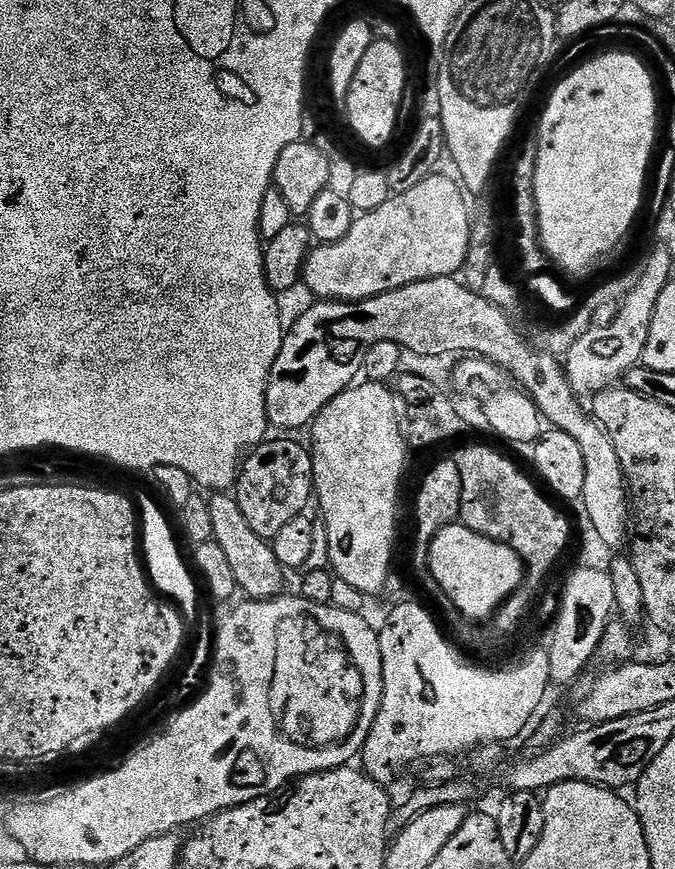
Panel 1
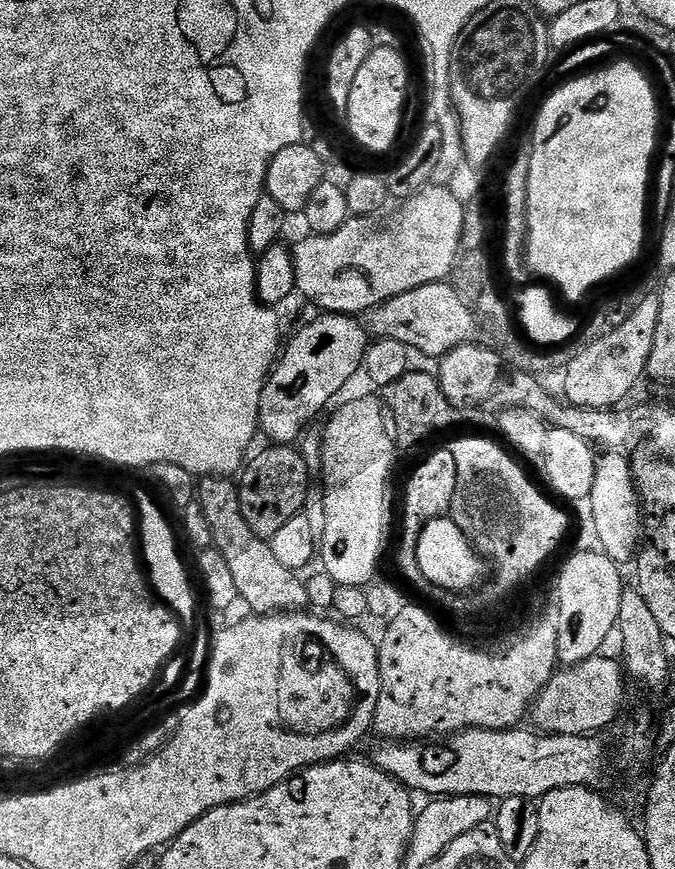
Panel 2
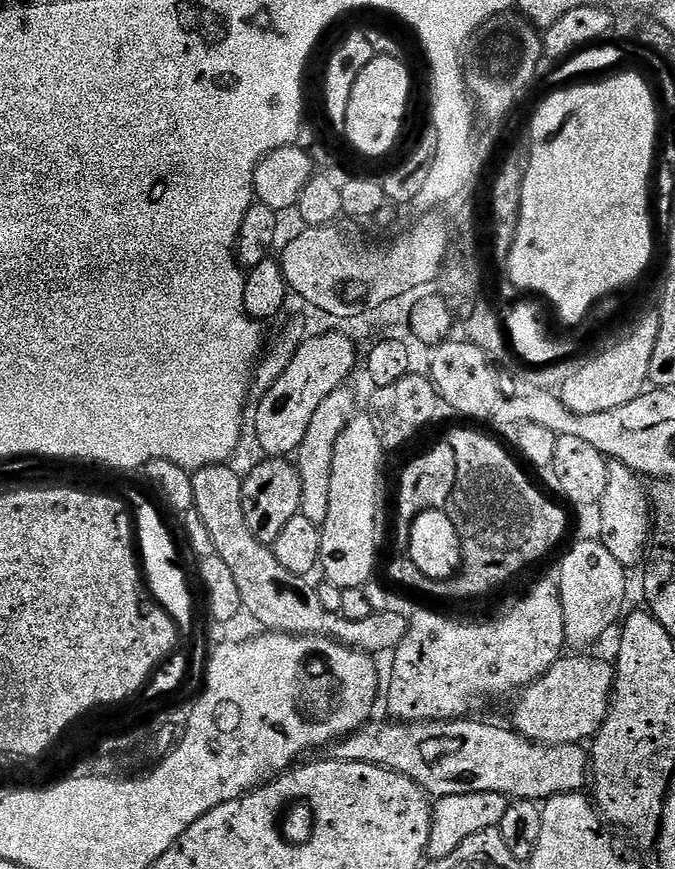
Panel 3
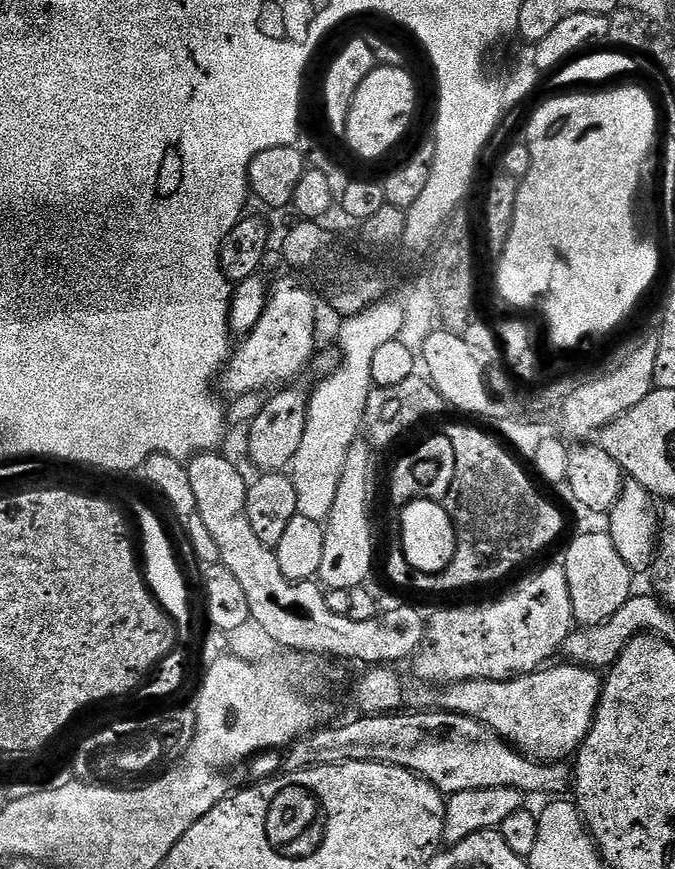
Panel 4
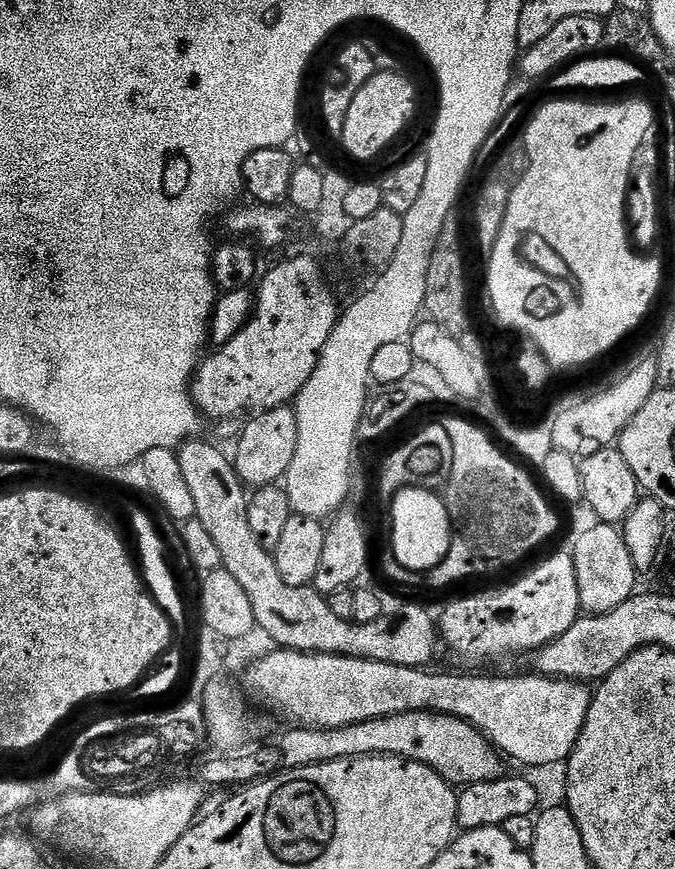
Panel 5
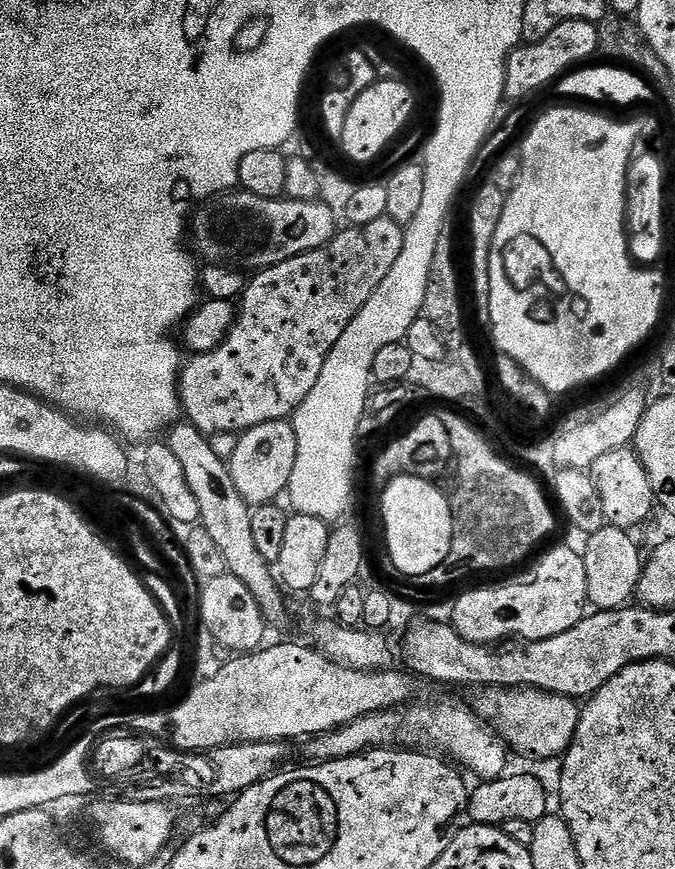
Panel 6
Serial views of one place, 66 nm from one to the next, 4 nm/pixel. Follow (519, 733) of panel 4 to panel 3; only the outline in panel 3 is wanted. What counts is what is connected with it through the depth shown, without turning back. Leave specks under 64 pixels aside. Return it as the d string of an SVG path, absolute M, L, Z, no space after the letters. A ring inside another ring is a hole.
M564 654L533 684L515 697L511 727L535 744L580 744L591 741L608 713L616 670L604 660L591 660L588 654Z

